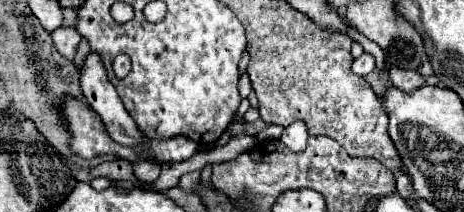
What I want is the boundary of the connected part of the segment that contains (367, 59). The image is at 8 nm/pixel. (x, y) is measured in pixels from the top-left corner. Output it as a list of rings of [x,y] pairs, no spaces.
[[[363,53],[361,57],[357,57],[357,59],[353,61],[353,73],[355,73],[355,75],[365,77],[365,75],[369,75],[373,69],[375,69],[375,59],[373,59],[373,55],[369,55],[369,53]]]

